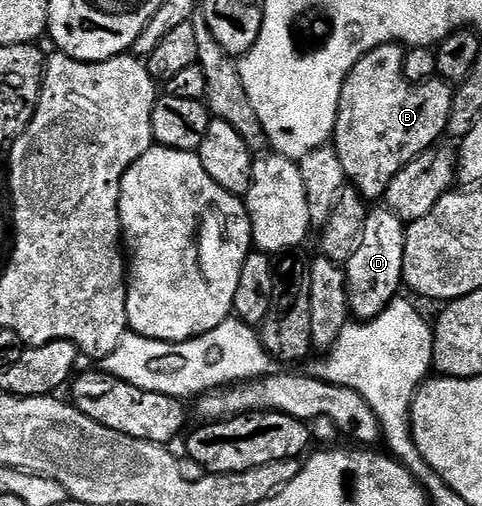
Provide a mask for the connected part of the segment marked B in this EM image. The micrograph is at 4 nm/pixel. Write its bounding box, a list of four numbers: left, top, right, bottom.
[333,43,451,203]

